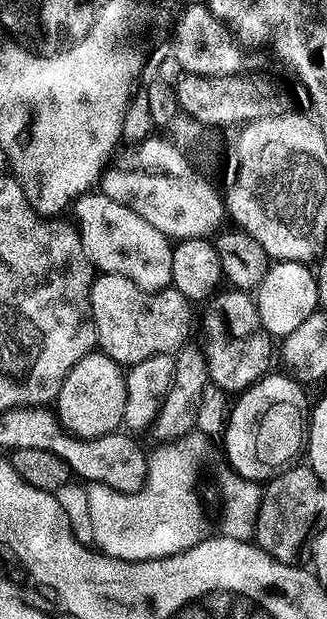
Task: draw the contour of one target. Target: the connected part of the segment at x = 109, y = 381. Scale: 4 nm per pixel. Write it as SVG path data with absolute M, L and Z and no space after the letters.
M96 351L85 355L65 375L59 396L53 402L54 412L72 437L100 437L116 432L123 425L127 374L109 355Z

